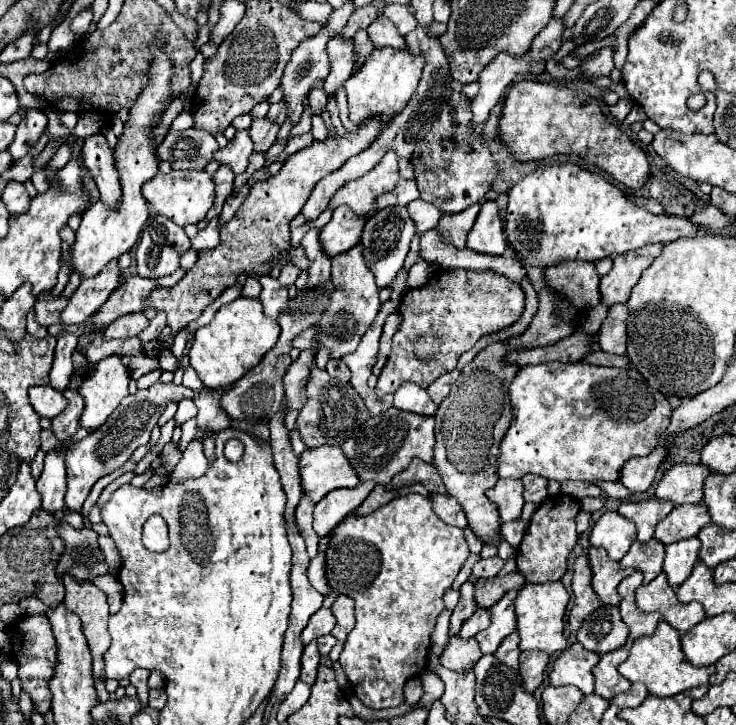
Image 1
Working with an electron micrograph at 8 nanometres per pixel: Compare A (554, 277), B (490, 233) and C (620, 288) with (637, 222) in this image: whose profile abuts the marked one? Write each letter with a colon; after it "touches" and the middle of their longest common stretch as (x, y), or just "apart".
A: touches (570, 260)
B: touches (504, 236)
C: touches (639, 247)

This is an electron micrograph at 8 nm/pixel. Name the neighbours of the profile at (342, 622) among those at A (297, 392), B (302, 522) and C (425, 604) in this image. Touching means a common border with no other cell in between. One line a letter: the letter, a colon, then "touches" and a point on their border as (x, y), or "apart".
A: apart
B: apart
C: touches (354, 611)

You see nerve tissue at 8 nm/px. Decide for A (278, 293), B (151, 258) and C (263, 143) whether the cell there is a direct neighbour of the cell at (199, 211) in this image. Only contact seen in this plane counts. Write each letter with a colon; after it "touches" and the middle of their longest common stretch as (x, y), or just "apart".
A: apart
B: touches (169, 219)
C: apart

